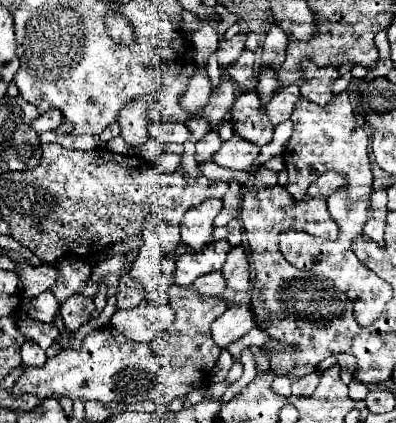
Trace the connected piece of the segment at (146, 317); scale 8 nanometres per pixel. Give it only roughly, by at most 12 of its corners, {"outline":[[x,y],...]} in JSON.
{"outline":[[142,302],[110,322],[124,336],[172,324],[170,308]]}

